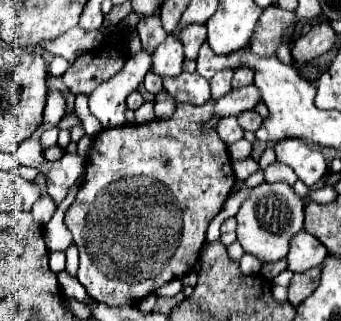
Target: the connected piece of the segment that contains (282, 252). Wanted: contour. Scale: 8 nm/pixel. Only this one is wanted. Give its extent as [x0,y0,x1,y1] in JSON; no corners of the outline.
[238,181,304,263]

